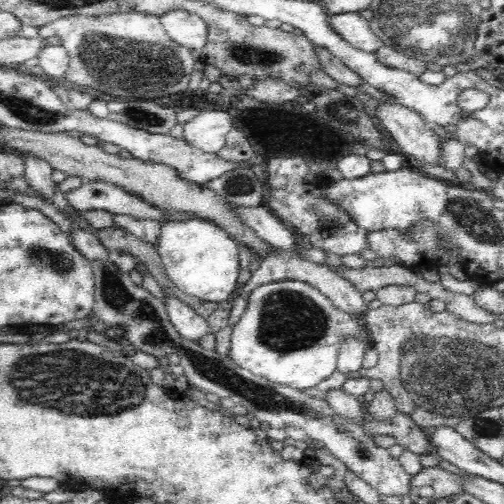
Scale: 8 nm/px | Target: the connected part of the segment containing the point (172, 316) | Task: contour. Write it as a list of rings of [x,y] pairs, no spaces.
[[[166,294],[165,307],[167,308],[169,319],[172,321],[174,328],[180,336],[196,341],[209,332],[209,324],[207,318],[196,313],[191,306],[180,301],[178,297],[172,297]]]

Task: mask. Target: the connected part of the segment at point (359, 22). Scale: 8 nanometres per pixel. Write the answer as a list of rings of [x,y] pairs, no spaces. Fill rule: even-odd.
[[[356,12],[329,15],[330,28],[338,33],[349,45],[364,53],[375,53],[385,44],[372,32],[369,22]]]

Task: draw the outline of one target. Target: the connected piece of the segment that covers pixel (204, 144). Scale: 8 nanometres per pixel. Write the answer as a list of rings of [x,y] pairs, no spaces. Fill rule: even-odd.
[[[202,110],[190,122],[183,124],[184,138],[189,146],[209,154],[217,154],[226,144],[233,124],[228,112]]]

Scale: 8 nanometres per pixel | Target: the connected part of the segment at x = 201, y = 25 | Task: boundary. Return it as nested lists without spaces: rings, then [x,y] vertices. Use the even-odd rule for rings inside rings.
[[[170,11],[160,17],[168,36],[181,46],[202,50],[207,42],[207,24],[194,14],[186,11]]]

